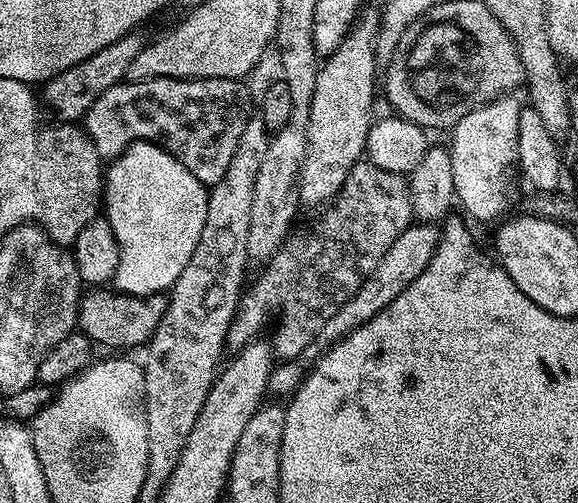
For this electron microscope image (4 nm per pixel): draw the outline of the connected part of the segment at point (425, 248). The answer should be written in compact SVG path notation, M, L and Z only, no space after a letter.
M415 222L411 227L405 229L397 238L397 242L393 242L393 246L389 246L389 250L385 250L381 262L377 262L377 266L373 266L373 270L367 275L365 282L361 282L357 294L353 294L353 298L349 298L349 302L345 302L345 306L341 306L341 310L337 310L337 314L333 314L333 318L329 318L329 322L325 322L325 326L321 326L315 341L303 351L302 362L294 359L280 363L280 368L279 365L272 367L271 377L267 383L268 389L284 398L294 394L302 384L303 377L307 375L308 366L314 364L338 340L345 339L349 334L353 334L353 330L365 326L365 322L377 318L377 314L381 314L381 310L385 310L385 306L389 306L389 302L393 302L393 298L397 298L397 294L404 292L422 274L437 250L438 241L439 228L435 224Z

